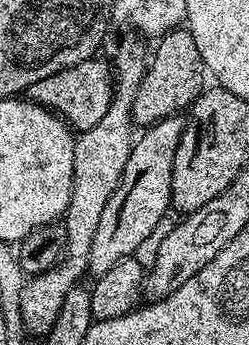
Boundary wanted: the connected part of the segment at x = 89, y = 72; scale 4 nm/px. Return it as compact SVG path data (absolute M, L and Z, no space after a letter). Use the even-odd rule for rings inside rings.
M96 56L89 60L81 60L81 64L73 64L73 68L61 68L61 72L53 72L53 76L37 80L37 84L29 84L25 91L26 97L58 114L72 131L82 132L93 128L93 124L97 124L97 120L105 116L115 95L112 63L102 62L101 59L102 57Z

